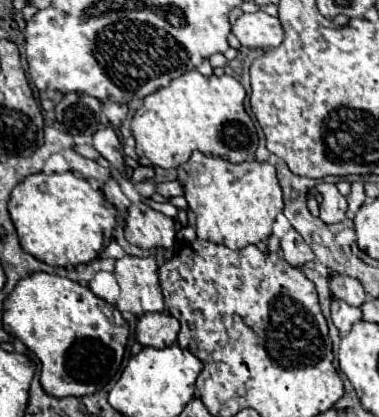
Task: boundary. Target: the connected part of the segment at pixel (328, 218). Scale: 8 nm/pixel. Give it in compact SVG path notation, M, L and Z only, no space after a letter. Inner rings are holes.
M319 182L315 186L321 194L323 194L323 202L319 206L319 216L325 224L335 224L339 220L343 220L345 210L347 210L347 200L345 196L341 196L335 188L335 184L329 182Z

